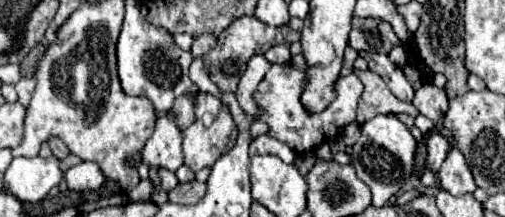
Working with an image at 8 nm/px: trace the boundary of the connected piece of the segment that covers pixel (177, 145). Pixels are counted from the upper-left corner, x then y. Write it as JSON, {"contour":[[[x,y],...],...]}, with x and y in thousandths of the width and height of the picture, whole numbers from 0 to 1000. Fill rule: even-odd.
{"contour":[[[333,539],[309,548],[309,594],[285,668],[281,742],[297,770],[297,788],[309,788],[317,770],[349,788],[364,751],[360,622],[341,548],[333,548]]]}

